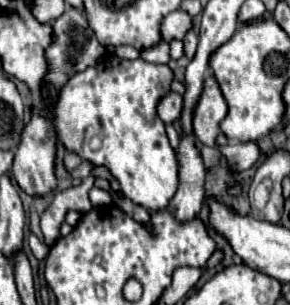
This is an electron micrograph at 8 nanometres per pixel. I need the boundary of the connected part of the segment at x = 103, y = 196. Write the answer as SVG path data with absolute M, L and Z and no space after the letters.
M90 191L90 201L94 207L100 207L100 205L110 205L112 203L112 195L108 191Z

